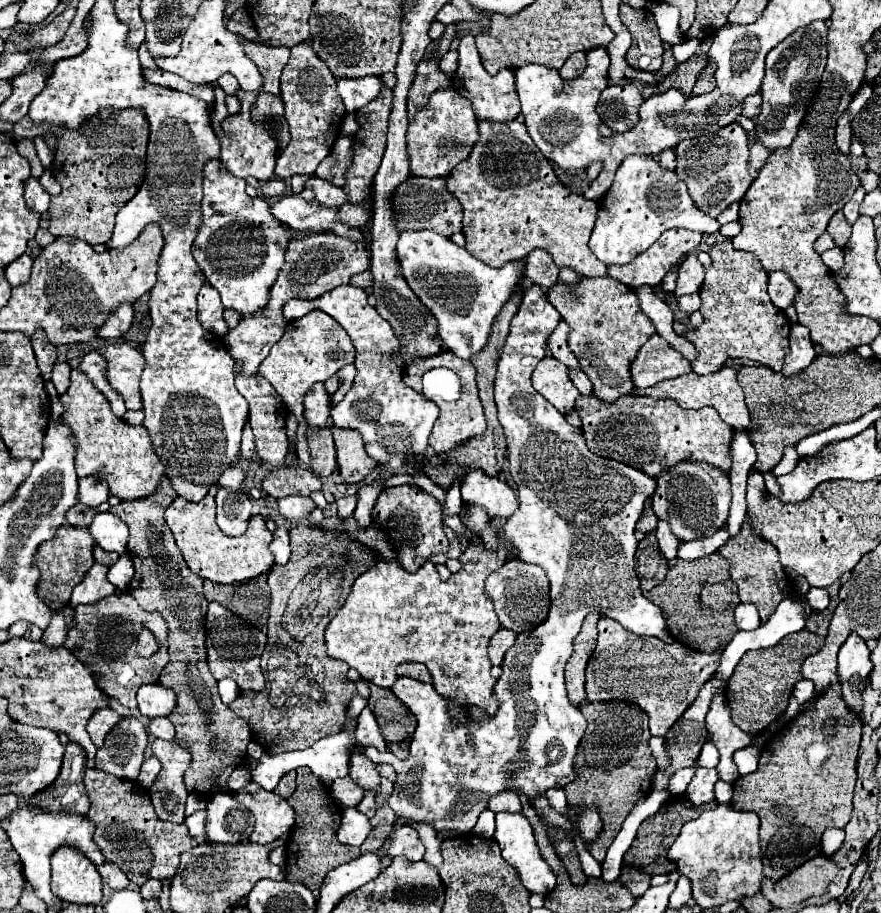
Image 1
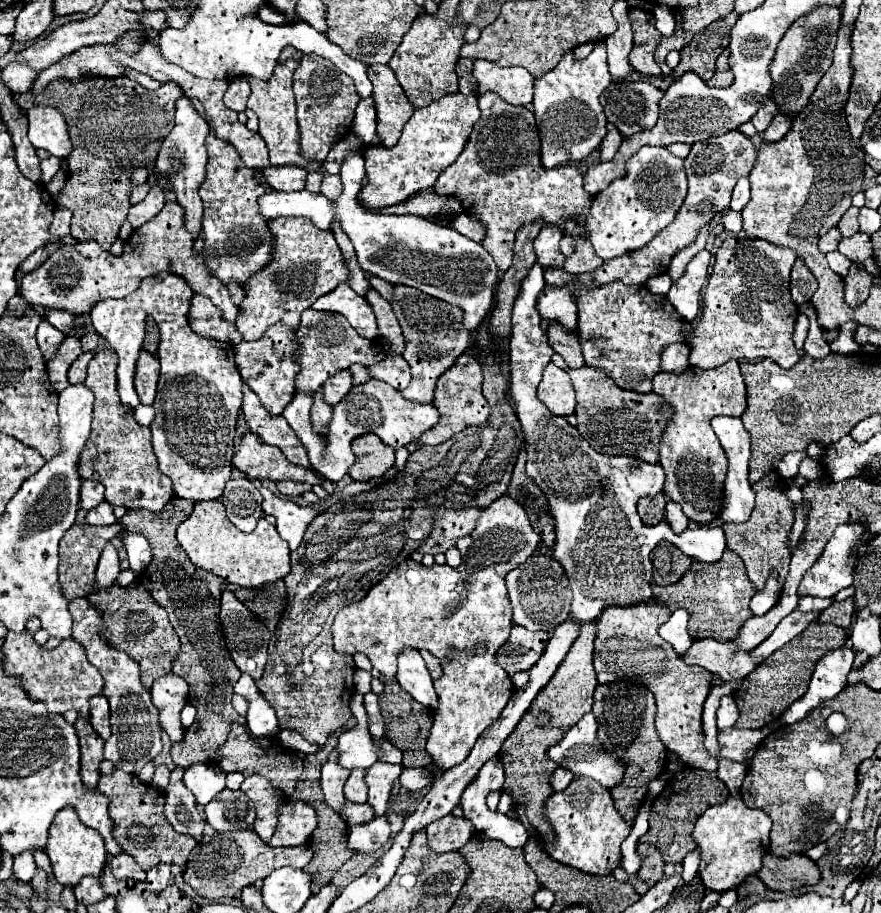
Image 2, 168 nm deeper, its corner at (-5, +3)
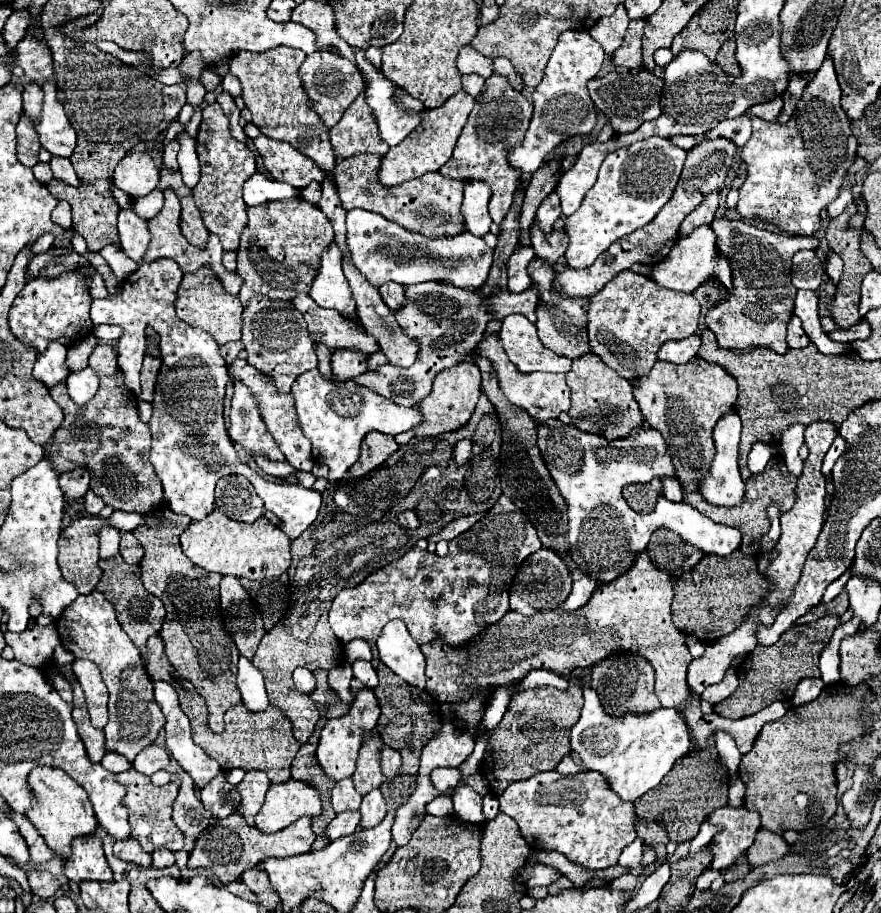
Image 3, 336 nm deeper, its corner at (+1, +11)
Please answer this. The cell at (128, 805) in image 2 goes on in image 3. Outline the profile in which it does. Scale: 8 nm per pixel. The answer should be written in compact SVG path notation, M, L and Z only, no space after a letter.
M135 769L123 771L117 775L117 783L125 785L127 795L123 797L123 805L129 809L129 827L131 827L131 837L139 841L139 845L147 851L153 853L159 847L165 847L169 851L181 851L183 849L183 833L177 829L177 825L171 819L171 805L177 797L179 785L177 783L167 783L161 787L155 787L147 775L141 775Z

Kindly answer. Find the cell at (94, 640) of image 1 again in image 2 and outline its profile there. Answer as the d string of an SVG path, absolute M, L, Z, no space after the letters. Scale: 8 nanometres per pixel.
M135 579L127 587L113 583L111 587L91 593L87 599L95 605L95 609L103 613L103 627L111 645L115 649L127 651L139 663L141 681L147 689L155 679L171 673L171 661L179 651L179 639L167 619L167 611L153 601L153 597L147 593L139 579Z

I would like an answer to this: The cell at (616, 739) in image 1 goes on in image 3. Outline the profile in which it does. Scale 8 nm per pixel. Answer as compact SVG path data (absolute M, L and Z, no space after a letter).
M637 653L613 655L613 657L597 663L591 671L589 683L597 691L597 695L601 697L601 705L603 705L605 713L609 713L613 717L621 717L627 713L645 715L645 713L651 713L651 711L661 707L659 699L653 691L653 683L655 683L653 667L649 665L649 661L645 661Z

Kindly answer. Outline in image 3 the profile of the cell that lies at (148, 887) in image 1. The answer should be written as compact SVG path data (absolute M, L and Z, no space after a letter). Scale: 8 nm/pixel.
M155 849L153 853L151 853L151 857L153 857L153 867L157 867L157 869L163 869L163 867L171 867L173 863L175 863L175 857L173 857L173 851L169 851L169 849Z

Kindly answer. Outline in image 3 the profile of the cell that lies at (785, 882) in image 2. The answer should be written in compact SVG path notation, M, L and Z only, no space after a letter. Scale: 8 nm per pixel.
M767 829L757 831L755 843L747 851L747 859L749 859L751 867L759 867L759 865L779 861L785 855L789 855L789 845L783 841L781 835L771 833Z

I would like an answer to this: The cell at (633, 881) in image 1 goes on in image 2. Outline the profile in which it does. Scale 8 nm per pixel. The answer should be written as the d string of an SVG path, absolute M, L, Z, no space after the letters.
M641 843L639 845L639 853L641 853L641 859L643 859L643 865L637 873L639 879L643 881L649 881L649 883L657 883L659 879L663 879L663 853L655 847L655 845L649 845L649 843Z

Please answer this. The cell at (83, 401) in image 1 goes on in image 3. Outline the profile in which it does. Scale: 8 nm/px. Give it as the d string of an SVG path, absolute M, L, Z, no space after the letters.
M97 345L93 349L91 357L89 357L89 367L99 377L99 391L95 393L95 397L87 405L75 407L75 403L67 397L65 385L61 385L61 383L57 383L57 387L49 389L51 397L59 403L59 407L65 413L65 421L57 429L55 441L49 447L49 451L51 451L49 459L53 461L53 467L59 473L65 473L65 471L71 471L71 469L77 469L77 467L87 469L91 473L91 491L95 491L99 497L103 497L103 501L107 505L111 505L113 509L137 511L137 513L153 511L163 501L163 489L161 489L159 477L153 471L153 465L149 463L151 433L149 433L149 427L139 421L137 397L123 387L123 377L121 377L121 371L117 371L117 353L115 353L113 347Z

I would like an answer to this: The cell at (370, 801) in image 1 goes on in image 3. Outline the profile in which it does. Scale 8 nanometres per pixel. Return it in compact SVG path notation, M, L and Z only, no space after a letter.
M343 779L343 781L335 783L335 787L331 791L331 803L333 803L335 813L341 813L341 811L357 811L359 809L361 795L355 791L351 779Z

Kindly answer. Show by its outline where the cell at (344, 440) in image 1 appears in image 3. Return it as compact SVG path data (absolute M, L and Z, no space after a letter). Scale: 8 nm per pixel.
M371 431L365 435L363 443L361 443L361 455L355 461L353 467L349 467L349 473L353 477L363 477L369 471L377 469L391 453L397 451L397 443L391 435L383 435L377 431Z

